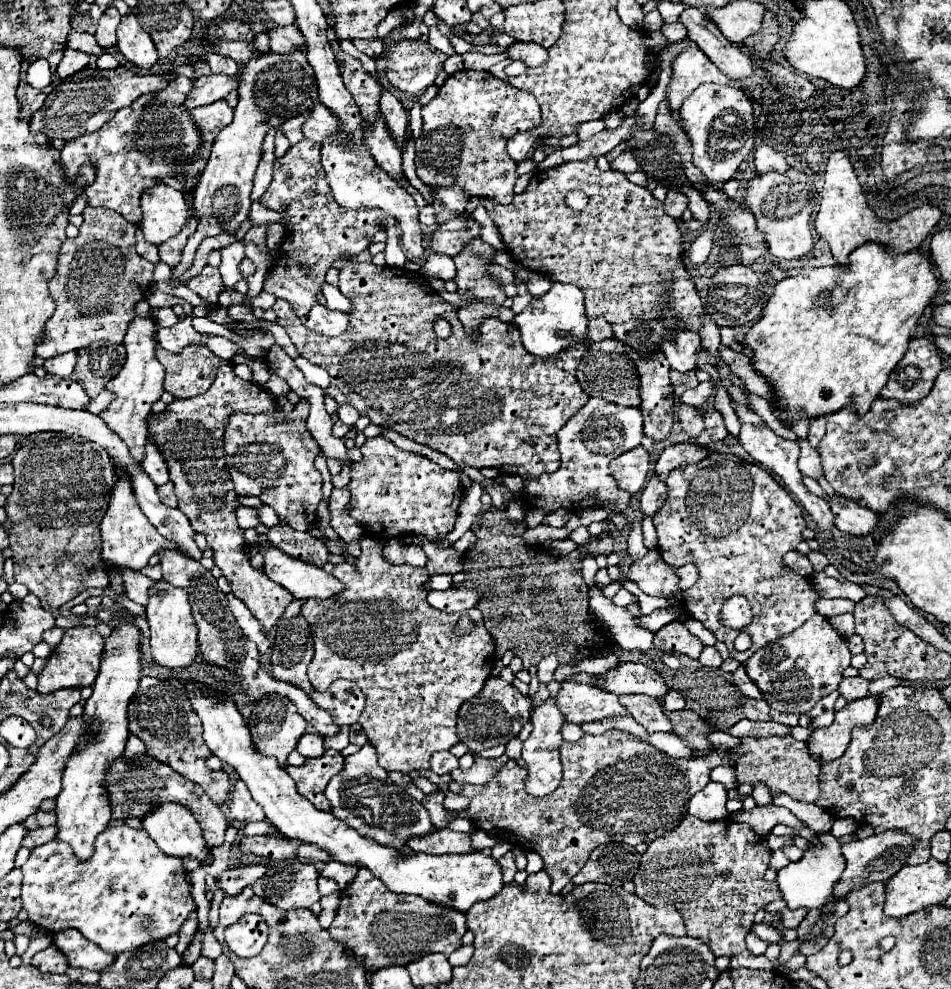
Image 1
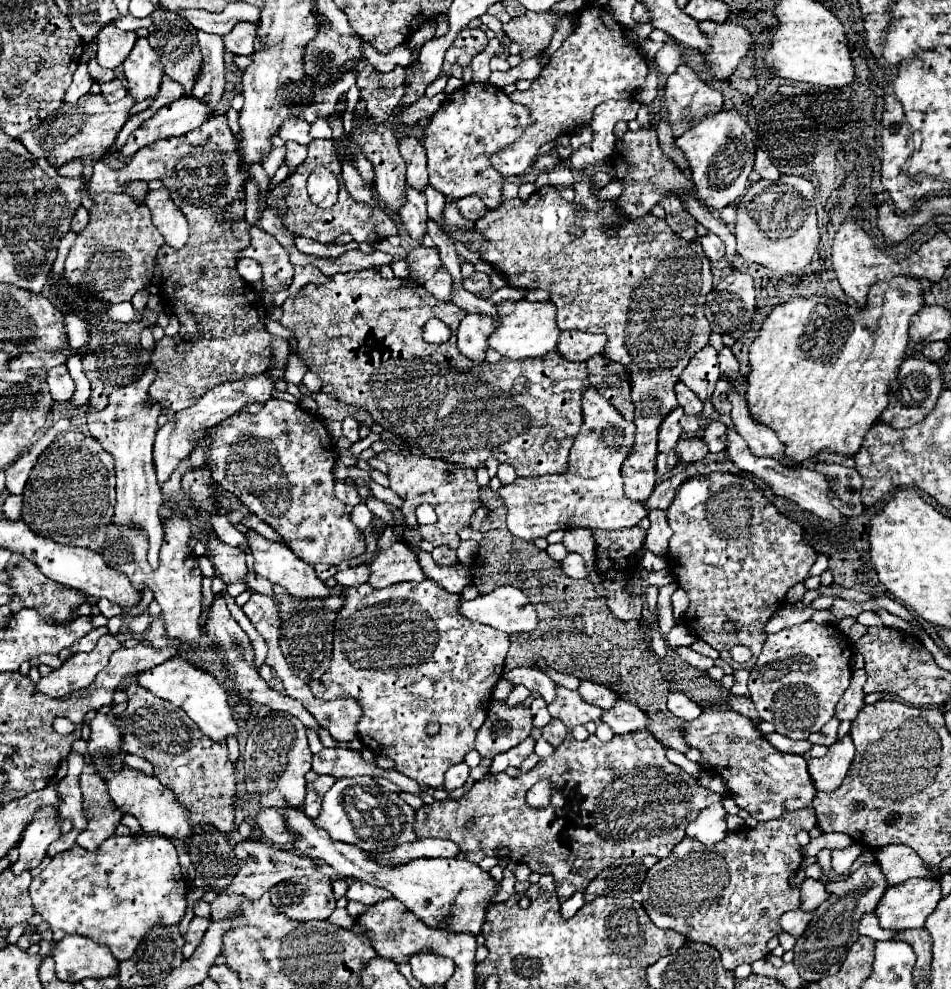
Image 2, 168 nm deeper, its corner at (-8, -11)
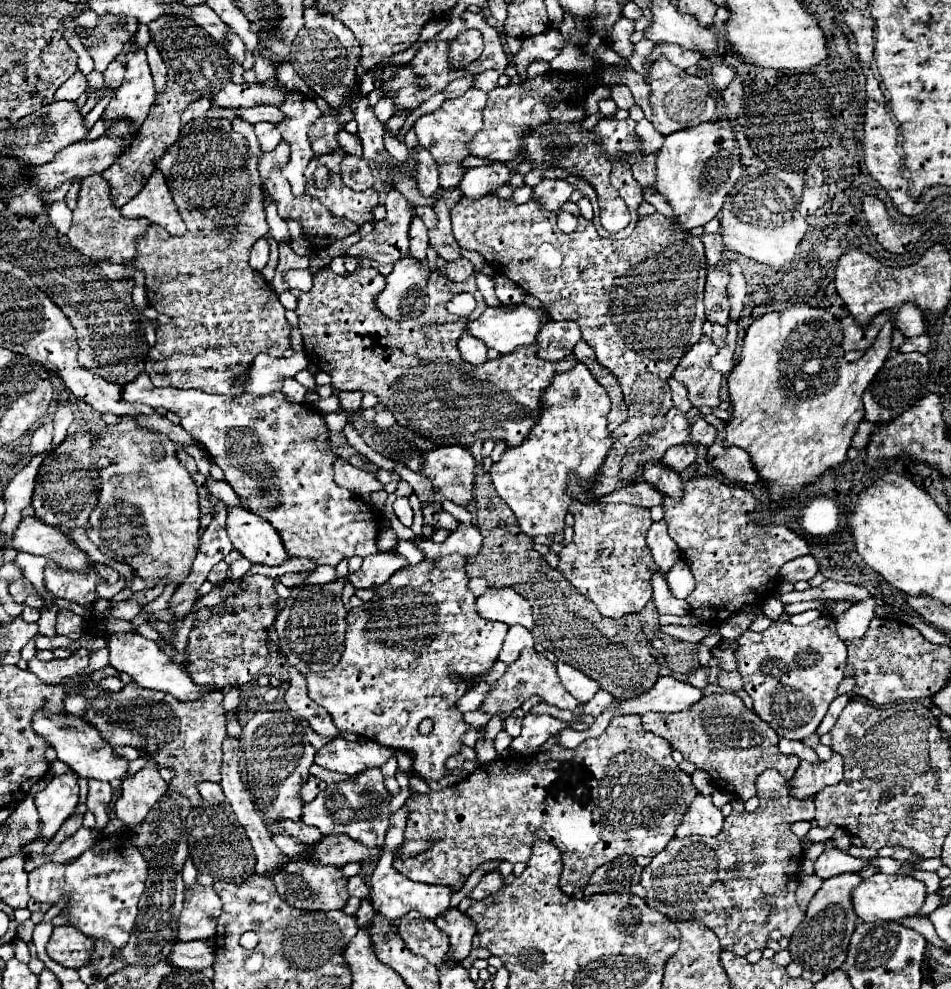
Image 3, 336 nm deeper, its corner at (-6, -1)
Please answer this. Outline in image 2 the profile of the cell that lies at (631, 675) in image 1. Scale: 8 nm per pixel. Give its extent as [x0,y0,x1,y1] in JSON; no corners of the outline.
[579,680,619,708]

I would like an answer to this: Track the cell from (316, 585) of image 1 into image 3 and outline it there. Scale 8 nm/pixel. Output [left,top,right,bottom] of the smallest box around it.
[227,508,291,566]

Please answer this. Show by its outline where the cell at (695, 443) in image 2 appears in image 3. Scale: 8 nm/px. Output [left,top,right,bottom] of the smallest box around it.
[663,444,697,472]

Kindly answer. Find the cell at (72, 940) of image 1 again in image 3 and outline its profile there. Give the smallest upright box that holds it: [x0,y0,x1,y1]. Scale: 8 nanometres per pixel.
[47,926,95,970]

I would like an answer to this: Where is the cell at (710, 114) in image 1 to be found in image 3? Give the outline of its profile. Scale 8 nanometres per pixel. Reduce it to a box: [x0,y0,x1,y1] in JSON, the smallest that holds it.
[657,120,741,230]

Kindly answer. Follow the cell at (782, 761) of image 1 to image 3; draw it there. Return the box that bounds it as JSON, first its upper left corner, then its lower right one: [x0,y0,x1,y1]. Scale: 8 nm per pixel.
[641,694,799,800]

